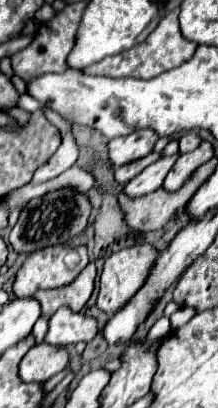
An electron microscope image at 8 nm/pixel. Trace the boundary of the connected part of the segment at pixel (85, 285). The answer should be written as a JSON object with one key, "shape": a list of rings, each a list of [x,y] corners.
{"shape":[[[91,261],[71,285],[61,289],[51,289],[51,291],[39,291],[33,295],[33,299],[39,301],[41,315],[47,319],[59,307],[69,307],[77,313],[81,311],[81,307],[89,301],[93,293],[93,279],[95,279],[95,263]]]}

